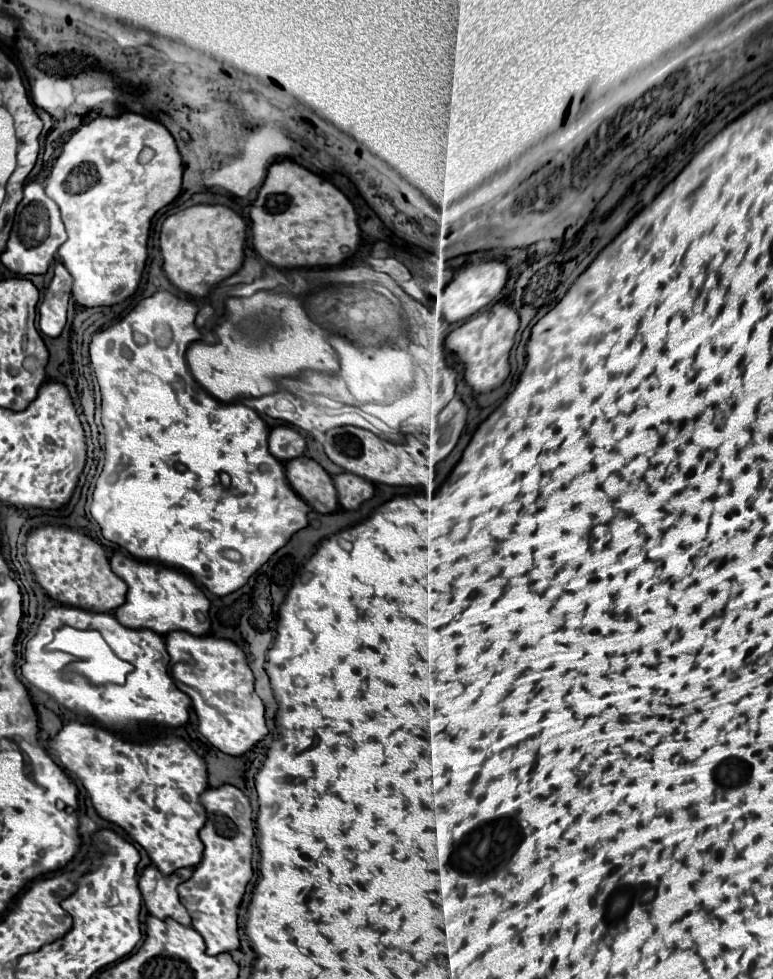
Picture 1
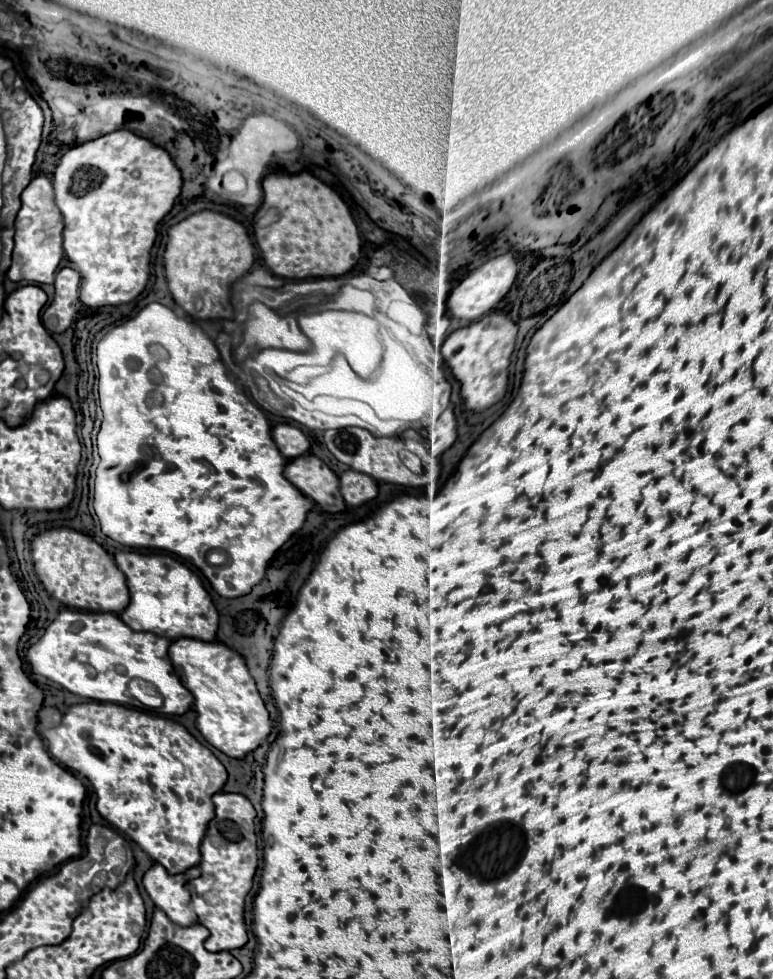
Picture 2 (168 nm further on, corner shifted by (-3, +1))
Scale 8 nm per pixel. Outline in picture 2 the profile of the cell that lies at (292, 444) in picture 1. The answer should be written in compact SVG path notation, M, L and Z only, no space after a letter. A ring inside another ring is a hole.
M280 423L272 429L272 439L278 447L278 451L286 457L286 459L294 459L294 457L300 457L308 451L310 443L306 439L306 435L294 427L294 425L288 425L288 423Z

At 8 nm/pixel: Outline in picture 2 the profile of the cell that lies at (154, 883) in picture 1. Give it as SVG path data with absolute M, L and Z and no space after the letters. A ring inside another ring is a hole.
M154 863L144 875L144 889L172 923L178 927L190 927L196 923L196 913L190 909L190 893L186 889L188 877L184 873L170 875L162 865Z

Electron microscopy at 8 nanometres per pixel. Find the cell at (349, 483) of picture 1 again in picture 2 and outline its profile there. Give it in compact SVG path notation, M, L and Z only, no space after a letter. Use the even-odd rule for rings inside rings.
M348 469L340 475L340 491L350 507L358 507L378 495L378 483L370 475Z

